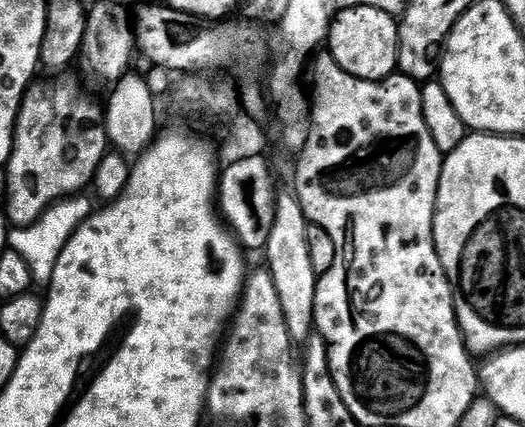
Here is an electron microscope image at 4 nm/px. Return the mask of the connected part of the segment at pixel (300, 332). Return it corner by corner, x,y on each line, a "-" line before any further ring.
281,192
276,198
274,227
266,246
268,262
266,268
272,274
274,285
278,287
278,297
282,299
282,309
293,342
304,343
314,332
316,315
316,283
318,272
312,262
312,246
307,239
308,216
300,206
295,192

